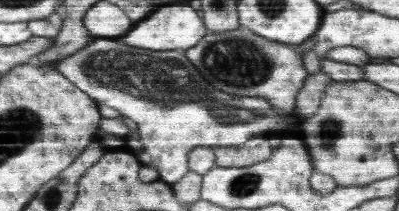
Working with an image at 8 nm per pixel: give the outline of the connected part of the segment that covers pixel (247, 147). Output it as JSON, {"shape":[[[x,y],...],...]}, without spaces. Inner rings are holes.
{"shape":[[[254,136],[252,140],[238,146],[213,147],[215,166],[242,168],[242,166],[252,166],[258,164],[258,162],[268,160],[274,148],[264,138],[268,138],[268,136]]]}

